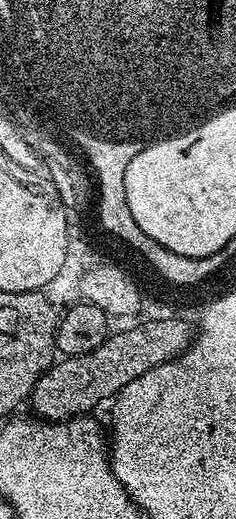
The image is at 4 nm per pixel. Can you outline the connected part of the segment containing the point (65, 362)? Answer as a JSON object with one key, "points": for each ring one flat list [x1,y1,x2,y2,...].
{"points":[[149,318,138,329,126,329,119,338,107,338,98,349,81,355,70,355,53,362,40,376,30,396,37,416,45,421,74,419,92,410,103,399,111,400,130,381,150,373,158,365,177,359,192,346,194,327,184,319]]}

